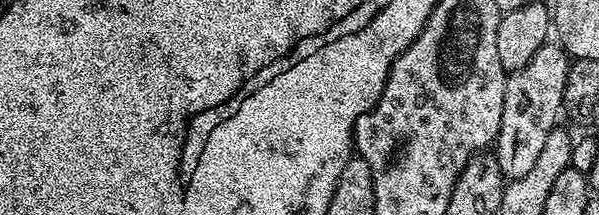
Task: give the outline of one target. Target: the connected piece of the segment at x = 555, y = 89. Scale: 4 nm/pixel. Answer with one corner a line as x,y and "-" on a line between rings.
549,41
542,49
538,49
538,53
534,53
534,57
530,57
530,65
507,76
502,125
494,144
498,169
504,174
505,180
526,177
526,173
530,173
530,169
538,162
538,156
546,145
546,137
550,137
550,133
558,126
556,114
561,114
564,106
564,86
568,80
569,66
568,52

